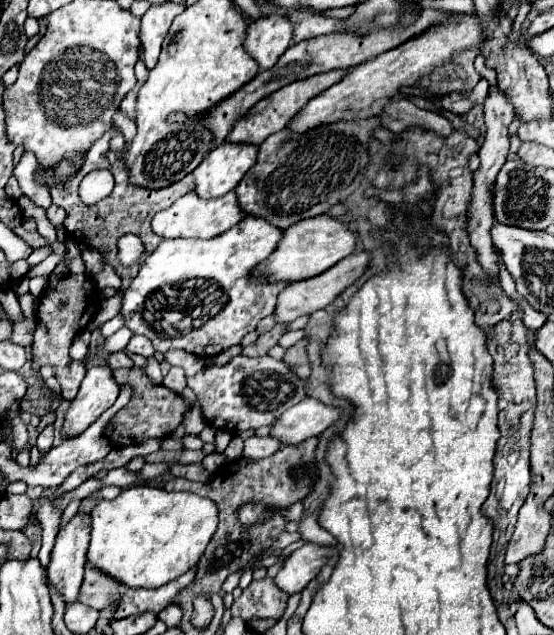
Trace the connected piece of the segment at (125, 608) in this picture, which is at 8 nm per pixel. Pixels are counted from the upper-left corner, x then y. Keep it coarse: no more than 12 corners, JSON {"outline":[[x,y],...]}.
{"outline":[[196,568],[162,588],[130,588],[114,618],[158,614],[194,580]]}

